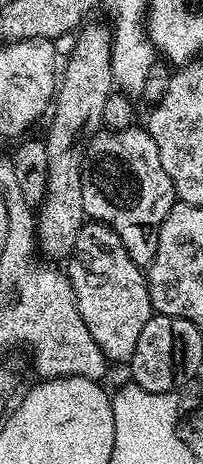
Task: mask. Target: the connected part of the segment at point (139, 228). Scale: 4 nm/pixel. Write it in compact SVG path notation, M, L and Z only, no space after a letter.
M144 127L98 131L84 150L84 162L80 174L85 214L91 220L101 221L103 225L110 226L118 235L118 239L122 239L122 247L126 247L126 255L130 255L133 263L146 267L158 251L158 231L162 219L166 219L170 207L178 200L174 183L170 175L166 175L166 167L162 167L162 155L158 155L158 143L154 143L154 139Z

